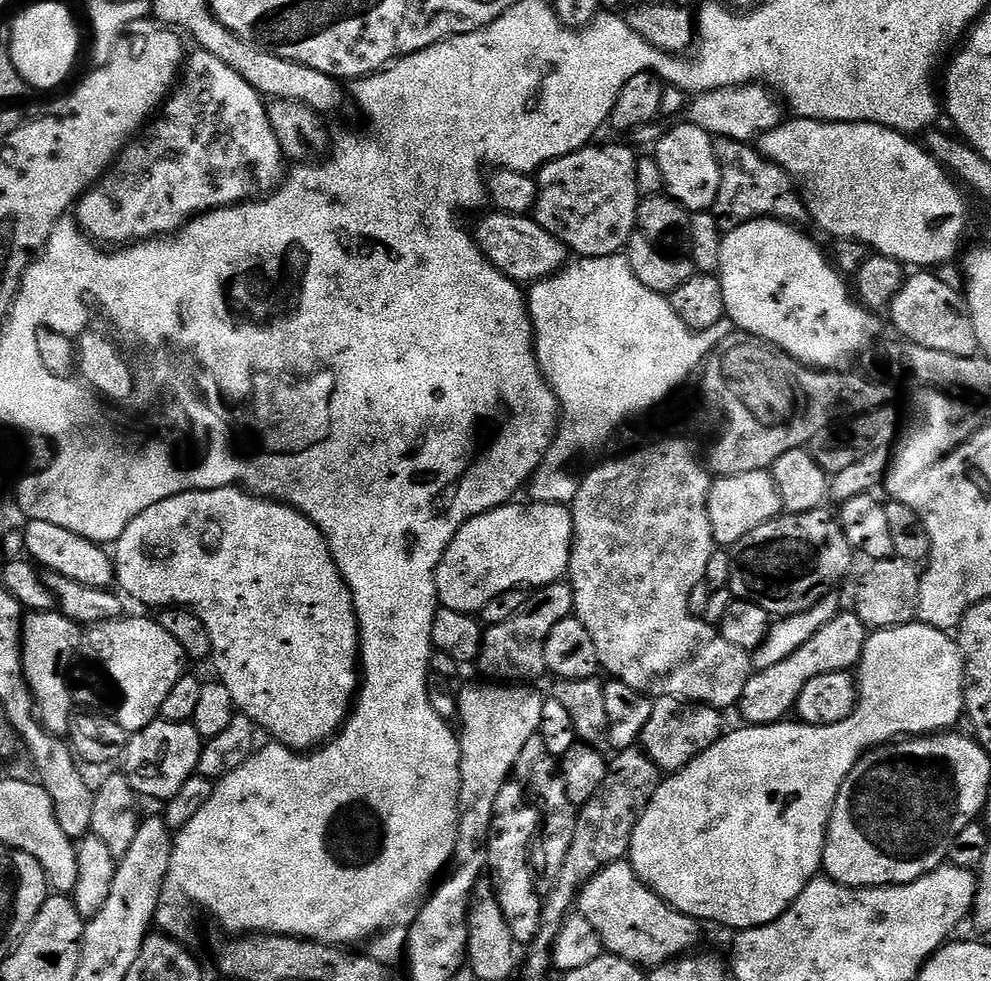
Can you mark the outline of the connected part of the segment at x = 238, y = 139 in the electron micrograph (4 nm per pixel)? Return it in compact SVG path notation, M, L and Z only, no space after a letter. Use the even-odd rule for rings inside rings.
M196 50L193 56L191 53L185 59L182 65L182 79L173 87L168 99L164 101L162 111L143 129L142 134L137 135L116 157L112 167L80 197L74 208L74 219L85 233L92 237L93 241L104 246L127 246L142 240L163 238L171 233L179 232L189 220L193 220L195 216L201 216L203 212L213 212L215 208L228 208L232 204L242 204L263 198L280 187L285 175L286 161L280 153L278 138L274 138L274 130L270 130L268 110L260 93L254 90L254 86L250 86L250 82L246 82L246 78L234 74L234 70L226 66L226 62L214 58L214 54Z

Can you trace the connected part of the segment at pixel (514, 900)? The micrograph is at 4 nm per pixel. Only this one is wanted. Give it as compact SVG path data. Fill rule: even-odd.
M509 782L502 786L494 805L487 871L498 898L498 906L506 918L506 926L510 926L510 934L514 934L517 945L528 946L538 934L544 909L541 893L536 890L536 877L532 874L532 842L540 831L541 817L529 799L525 785L516 783L520 782Z

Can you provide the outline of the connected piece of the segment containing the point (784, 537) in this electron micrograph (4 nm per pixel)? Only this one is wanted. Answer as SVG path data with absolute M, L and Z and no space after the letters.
M825 510L815 512L794 512L781 514L775 520L766 522L750 534L746 534L736 544L731 545L730 582L733 597L751 604L762 606L769 617L781 618L798 615L810 607L814 607L829 590L835 589L848 576L852 568L854 553L850 542L846 542L846 534L840 528L839 519Z

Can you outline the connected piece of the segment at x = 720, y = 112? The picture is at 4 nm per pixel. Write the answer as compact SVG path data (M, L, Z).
M757 82L699 93L686 109L686 120L687 123L709 132L713 138L752 142L781 123L780 108L782 109L781 101Z

